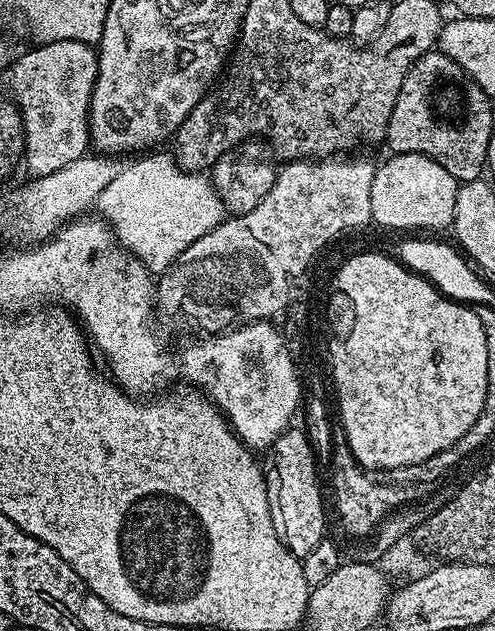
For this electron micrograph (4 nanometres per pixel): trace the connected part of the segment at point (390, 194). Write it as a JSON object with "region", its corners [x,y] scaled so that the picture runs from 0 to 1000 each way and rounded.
{"region":[[[800,244],[782,249],[782,257],[774,263],[766,261],[756,273],[752,285],[752,347],[758,353],[766,352],[772,358],[782,358],[788,365],[832,365],[824,368],[853,368],[844,365],[885,365],[891,358],[901,361],[915,360],[917,338],[921,336],[921,304],[929,290],[913,279],[913,273],[905,273],[905,266],[897,266],[897,260],[881,260],[881,254],[873,254],[855,244]]]}

